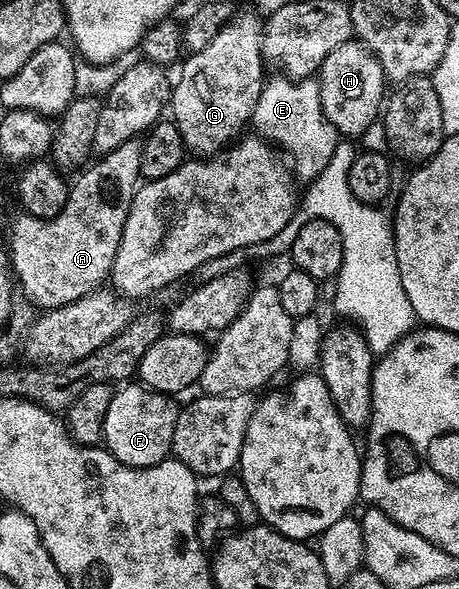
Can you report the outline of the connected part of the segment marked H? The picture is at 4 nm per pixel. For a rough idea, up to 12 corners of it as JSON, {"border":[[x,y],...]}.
{"border":[[363,42],[336,44],[316,77],[339,135],[377,123],[388,79]]}

